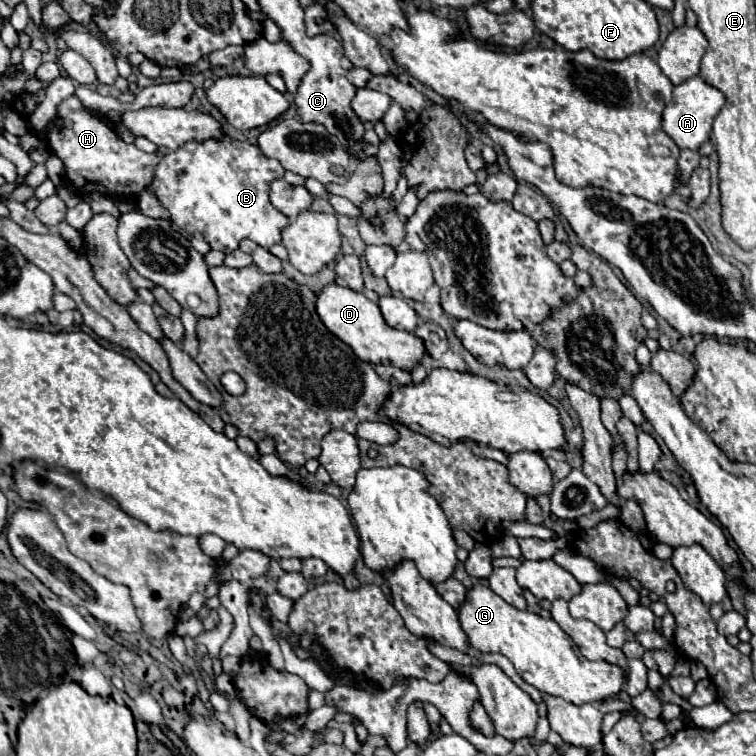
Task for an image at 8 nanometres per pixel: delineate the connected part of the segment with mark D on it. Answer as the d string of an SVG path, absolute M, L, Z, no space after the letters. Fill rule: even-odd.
M337 283L325 285L325 289L321 293L317 293L315 309L317 309L317 315L321 317L323 325L333 335L337 335L341 341L345 341L361 361L369 361L373 365L377 365L377 363L395 365L395 367L409 371L425 355L423 341L419 337L415 337L413 333L389 327L381 315L379 305L369 301L361 291L353 291L349 287L341 287Z

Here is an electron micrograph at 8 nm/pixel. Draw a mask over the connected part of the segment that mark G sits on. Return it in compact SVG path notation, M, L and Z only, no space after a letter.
M481 583L467 589L465 603L457 607L457 615L471 649L505 655L513 663L519 677L541 693L557 695L581 705L615 697L625 685L625 673L621 667L605 661L587 661L579 653L573 639L559 629L553 619L543 619L527 609L511 607Z

